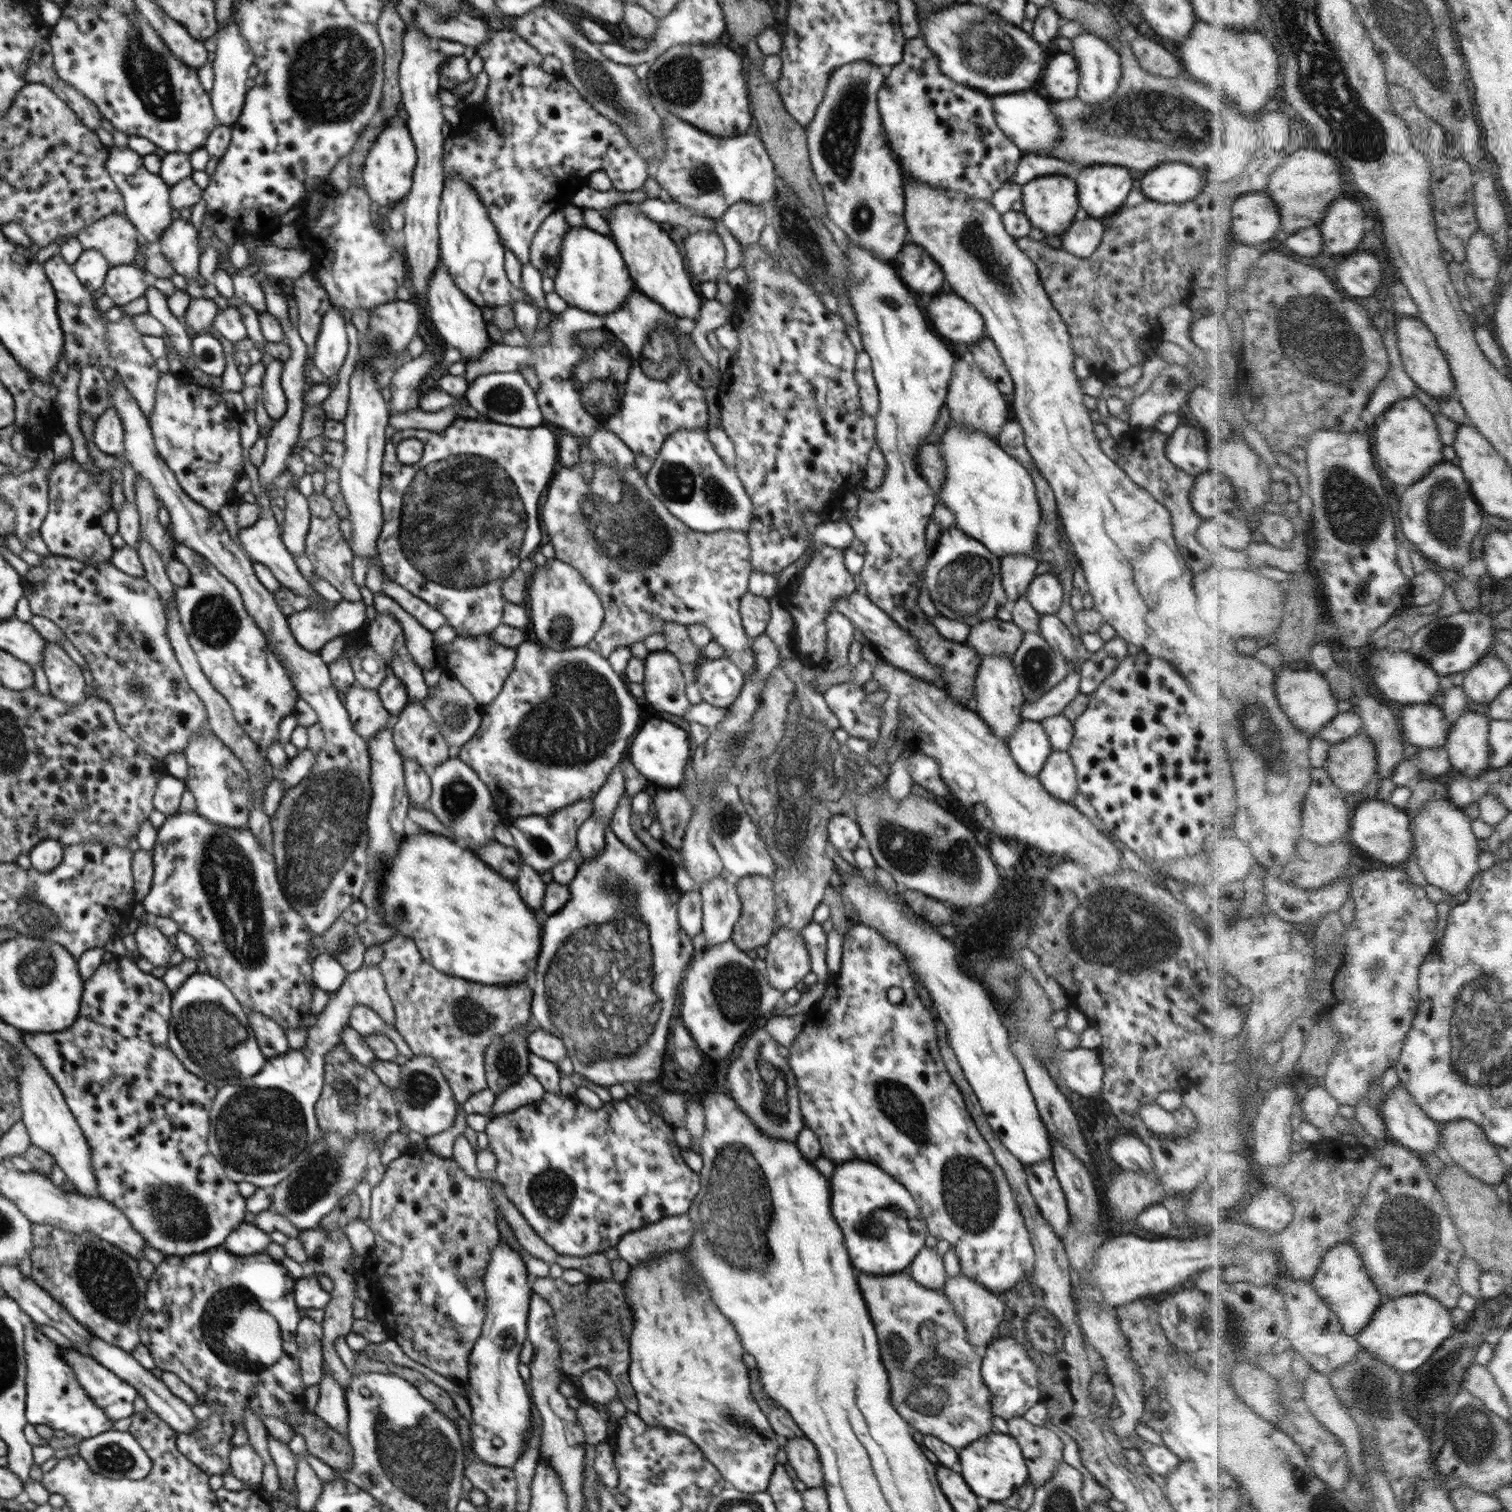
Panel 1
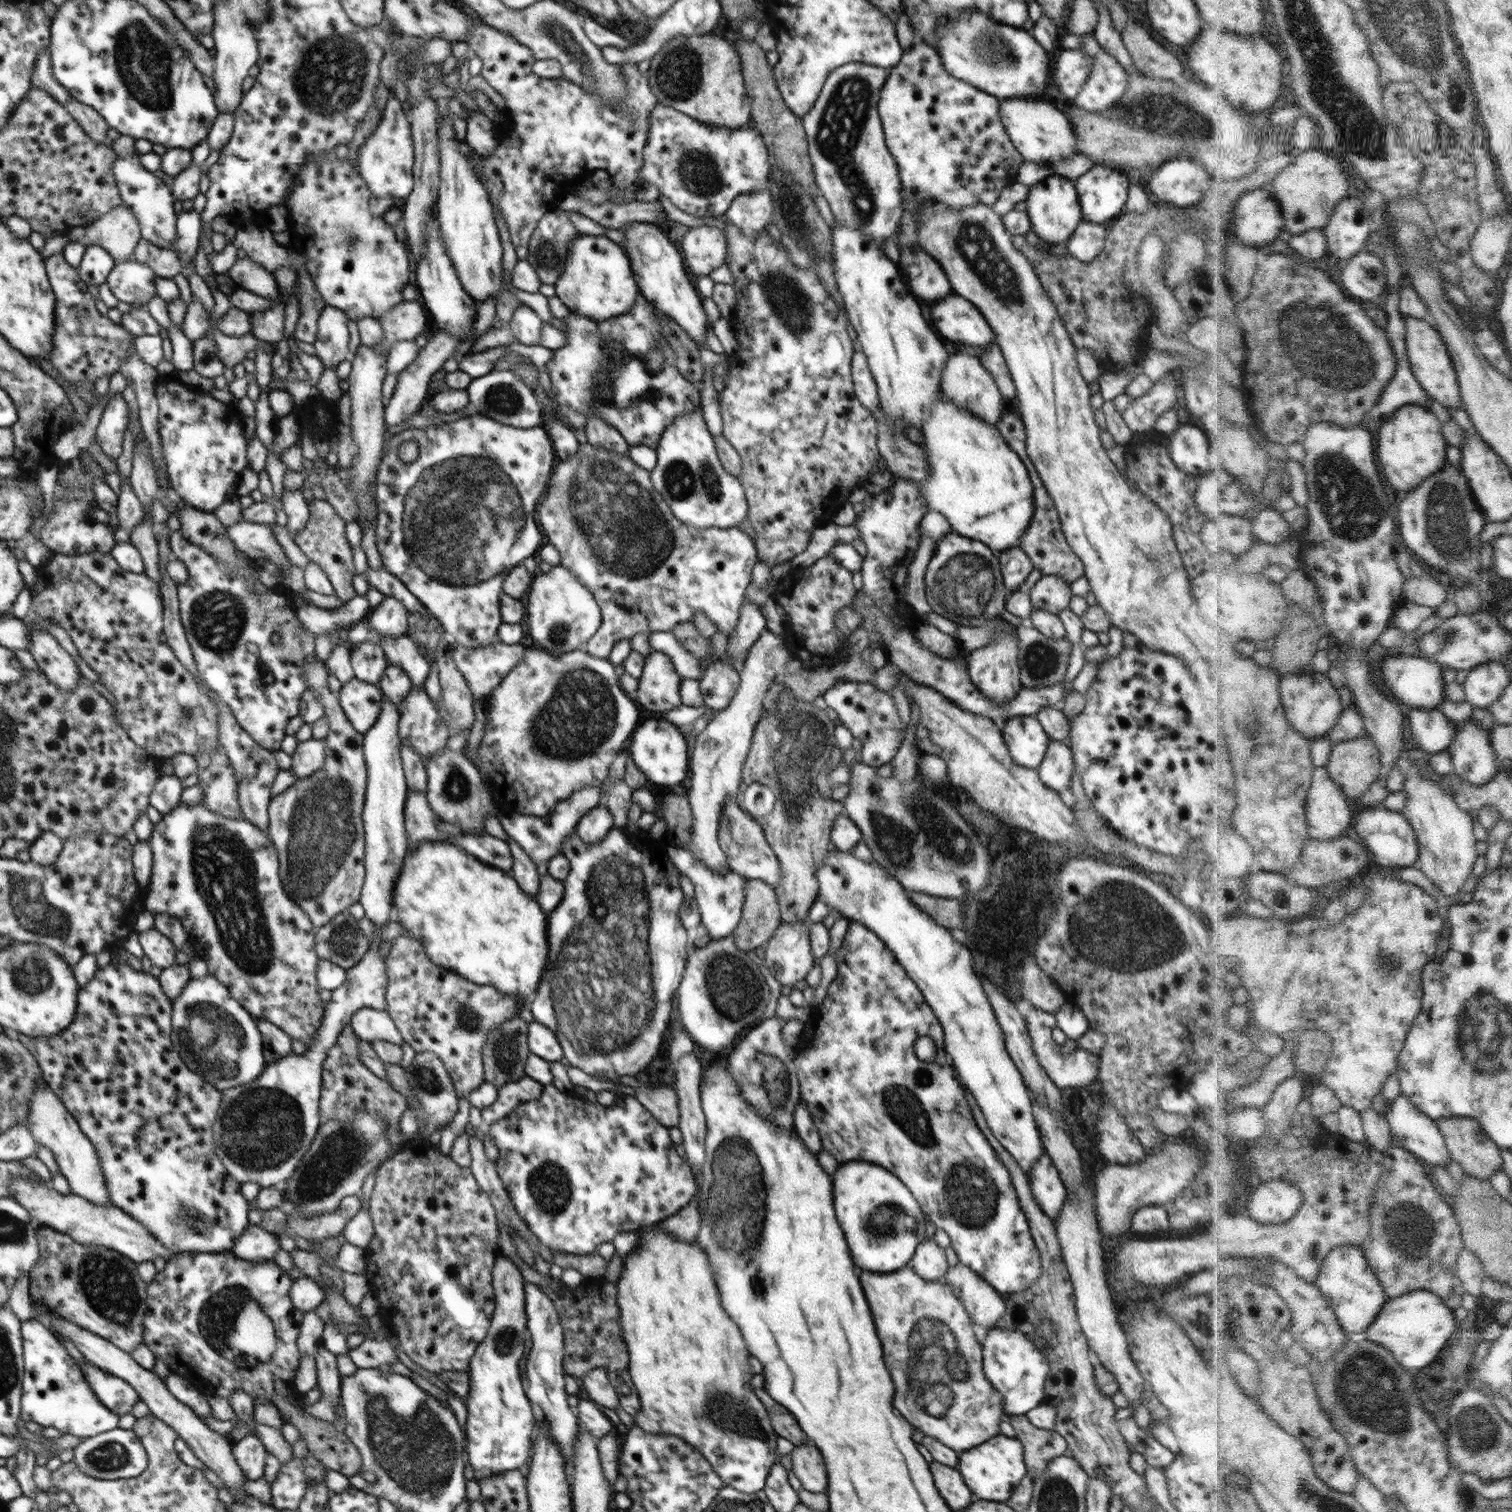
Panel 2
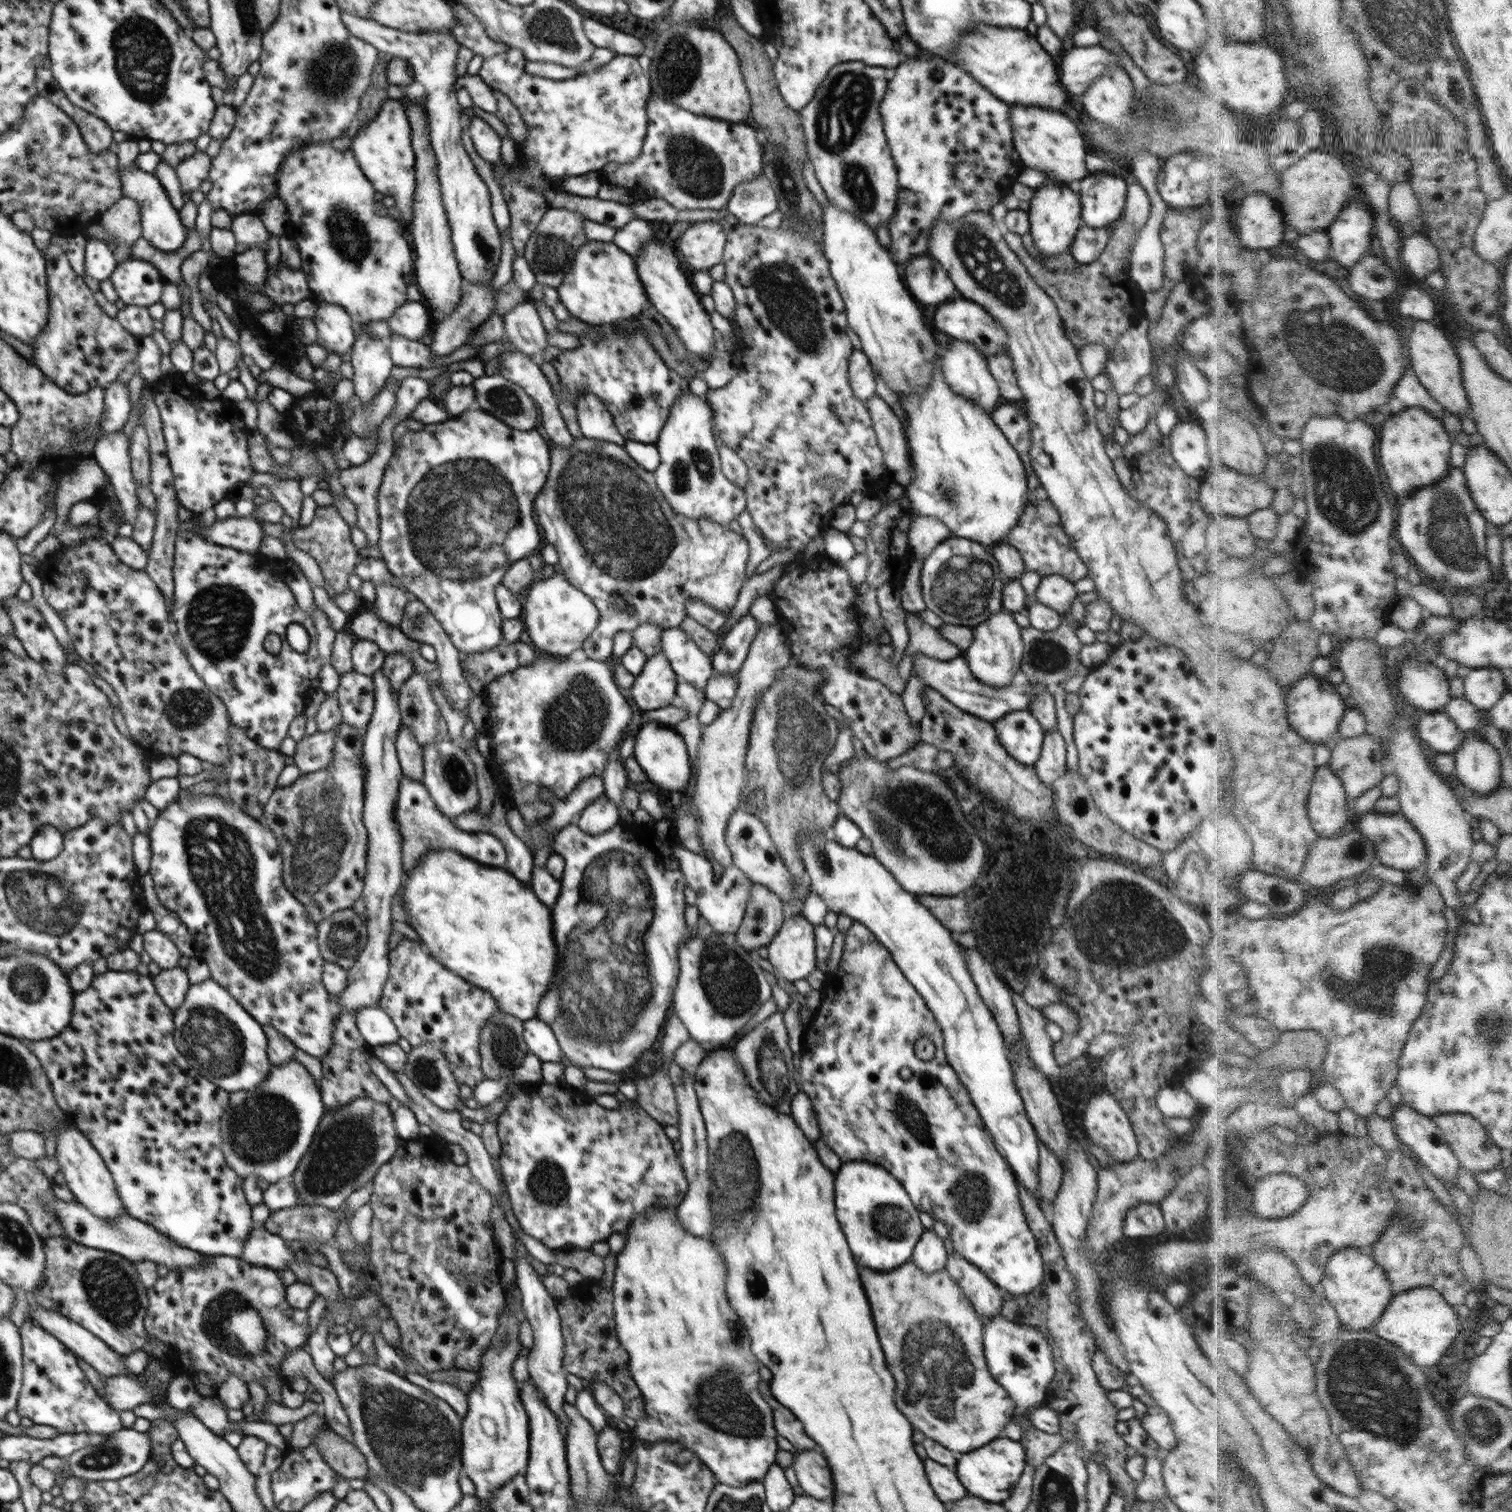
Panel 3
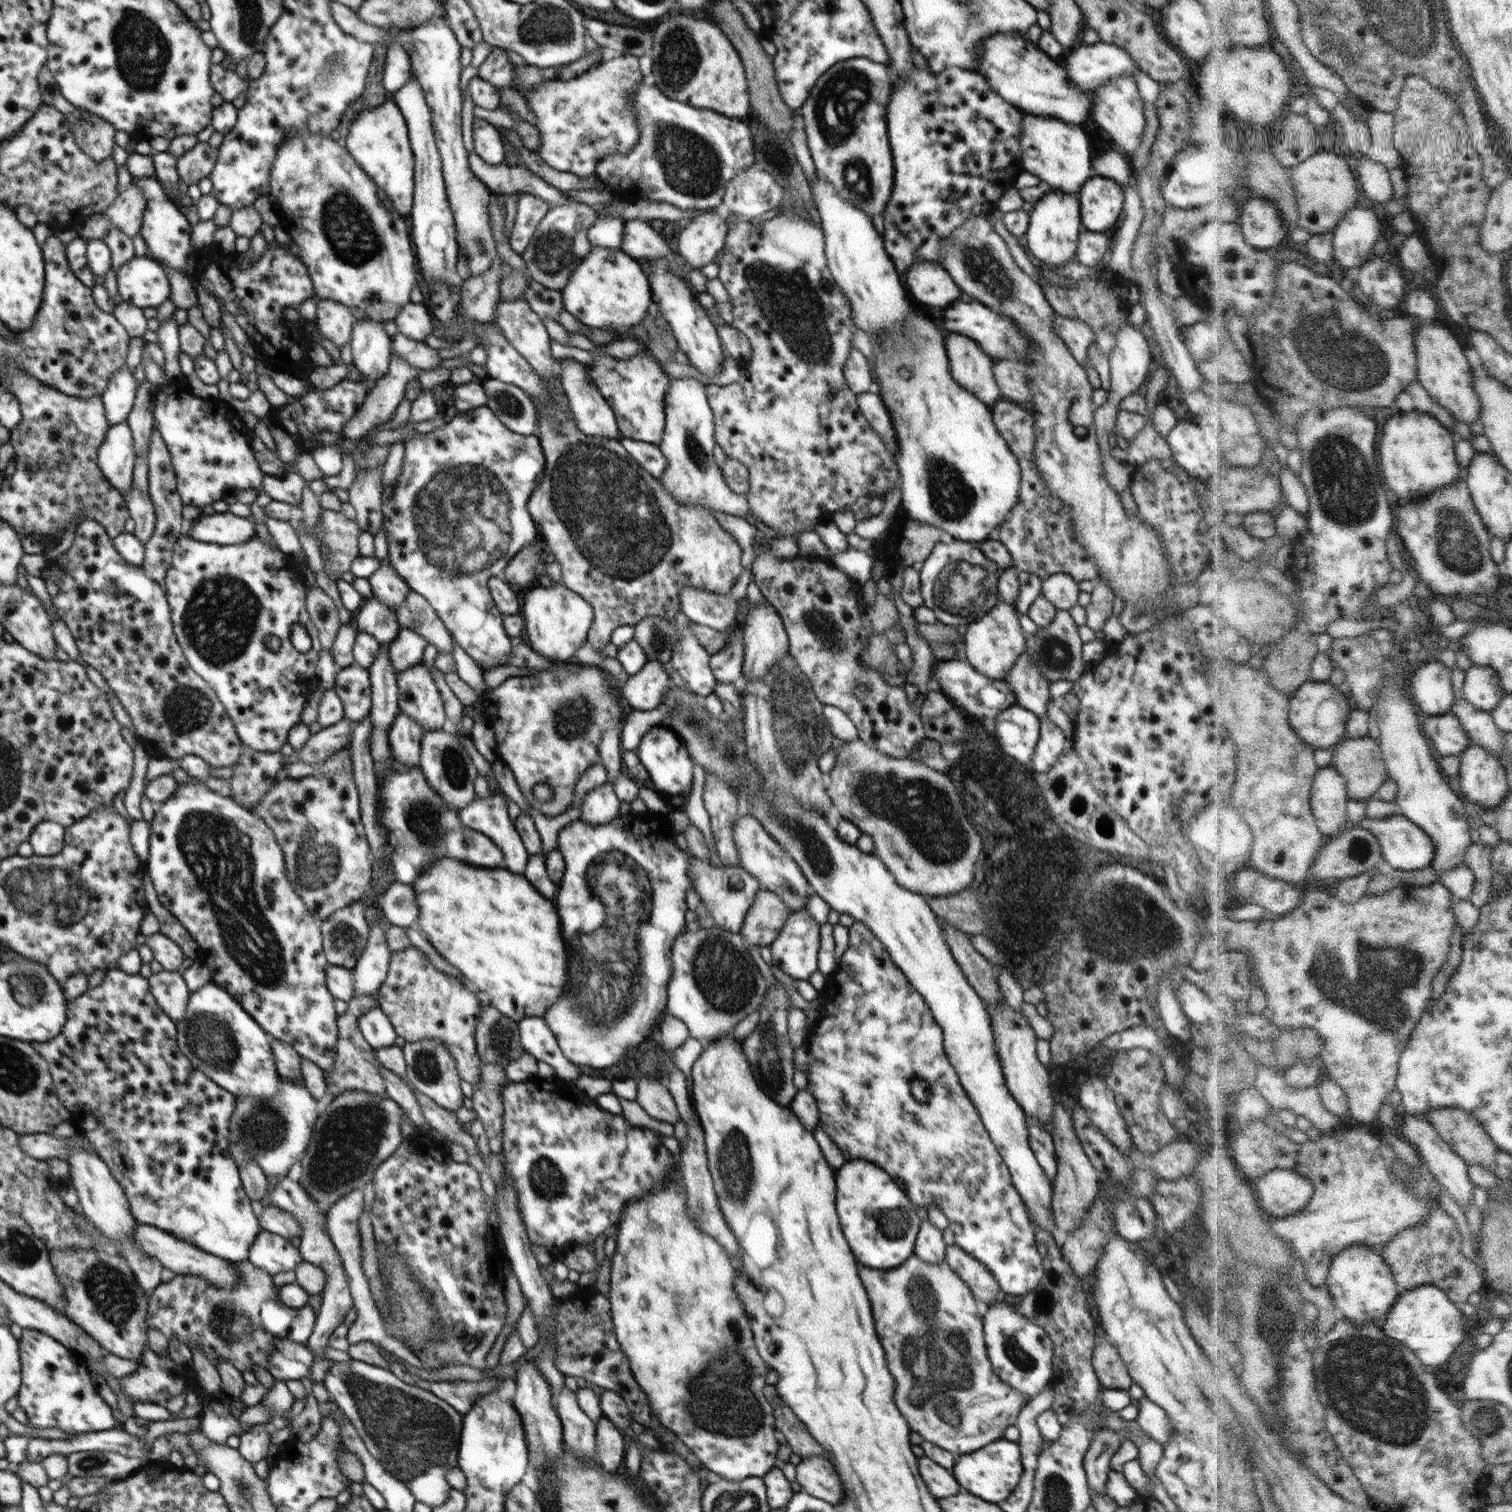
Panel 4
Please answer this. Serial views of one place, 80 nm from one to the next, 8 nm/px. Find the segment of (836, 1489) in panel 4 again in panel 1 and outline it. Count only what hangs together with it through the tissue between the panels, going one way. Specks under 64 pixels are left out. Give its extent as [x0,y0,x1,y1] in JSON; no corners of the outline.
[784,1437,824,1488]

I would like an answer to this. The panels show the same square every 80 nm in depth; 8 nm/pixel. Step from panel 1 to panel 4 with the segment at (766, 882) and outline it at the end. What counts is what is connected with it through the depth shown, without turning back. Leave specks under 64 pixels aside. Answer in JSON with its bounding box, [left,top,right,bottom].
[739,888,791,946]

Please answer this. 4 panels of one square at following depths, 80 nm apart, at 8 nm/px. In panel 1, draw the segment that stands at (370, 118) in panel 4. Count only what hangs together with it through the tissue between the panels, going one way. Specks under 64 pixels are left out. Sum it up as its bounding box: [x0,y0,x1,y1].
[363,116,417,206]

